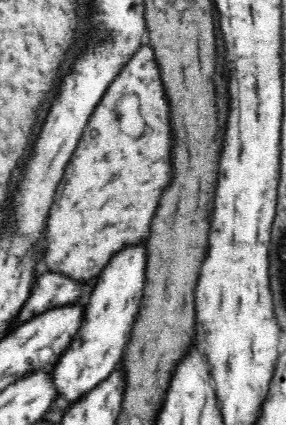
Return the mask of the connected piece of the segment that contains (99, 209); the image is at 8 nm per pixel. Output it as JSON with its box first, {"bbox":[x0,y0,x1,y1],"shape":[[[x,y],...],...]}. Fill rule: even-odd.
{"bbox":[45,44,172,284],"shape":[[[142,44],[133,58],[120,70],[115,80],[108,86],[103,98],[96,105],[90,122],[83,131],[83,138],[79,140],[79,146],[65,170],[63,182],[59,184],[55,202],[49,212],[47,230],[45,230],[47,270],[64,274],[79,284],[87,284],[91,278],[98,276],[110,259],[123,247],[147,240],[148,230],[152,218],[155,217],[159,199],[172,179],[172,128],[170,122],[171,110],[153,49]],[[125,92],[135,92],[141,100],[141,116],[145,120],[145,132],[141,138],[135,138],[135,140],[129,138],[127,134],[119,134],[119,116],[115,116],[115,112],[113,112],[115,102]]]}

